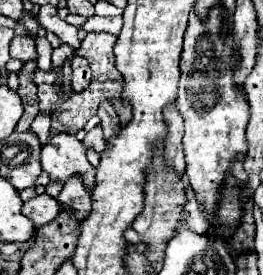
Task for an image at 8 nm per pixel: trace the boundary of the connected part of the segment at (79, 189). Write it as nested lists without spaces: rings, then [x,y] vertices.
[[[72,176],[64,184],[64,188],[62,188],[62,192],[58,194],[56,200],[60,202],[62,210],[68,210],[72,216],[76,216],[78,222],[88,218],[88,212],[90,212],[90,206],[92,206],[92,198],[90,198],[88,190],[84,188],[84,184],[82,184],[82,180],[78,176]]]

